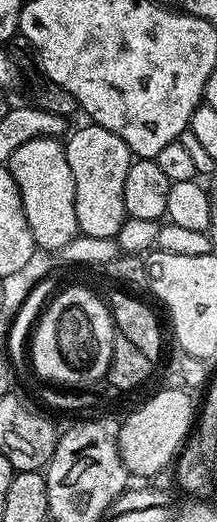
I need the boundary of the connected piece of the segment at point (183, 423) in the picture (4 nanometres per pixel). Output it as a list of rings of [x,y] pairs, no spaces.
[[[177,385],[157,391],[142,407],[135,408],[125,423],[123,419],[117,432],[117,444],[121,460],[134,476],[157,475],[168,463],[170,466],[176,460],[195,422],[195,399],[193,403],[189,395],[192,394],[188,390]]]

